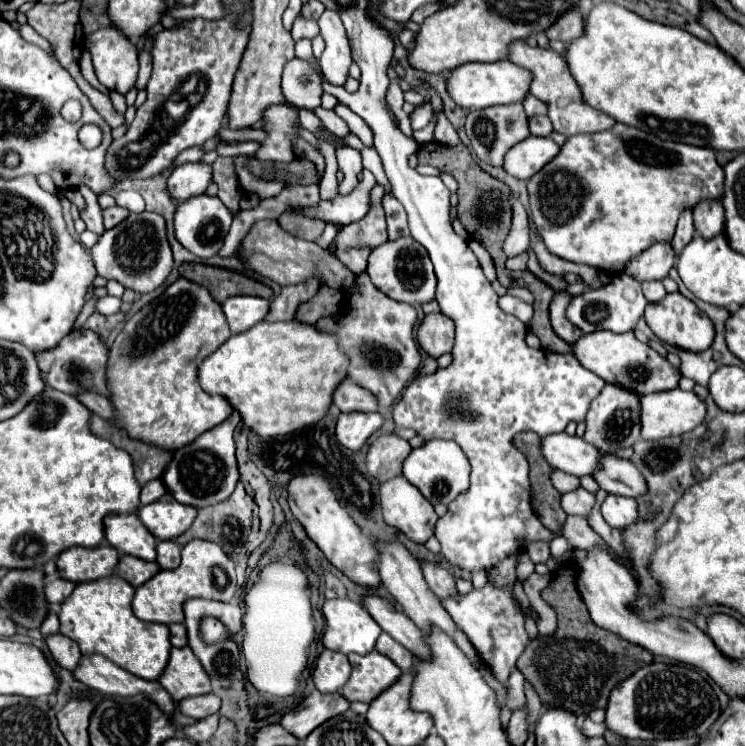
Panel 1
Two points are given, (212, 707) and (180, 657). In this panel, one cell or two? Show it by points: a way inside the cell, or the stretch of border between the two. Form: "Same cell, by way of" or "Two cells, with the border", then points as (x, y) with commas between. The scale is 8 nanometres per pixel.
Two cells, with the border (180, 702), (182, 700), (188, 699), (190, 696), (209, 694), (213, 691)

